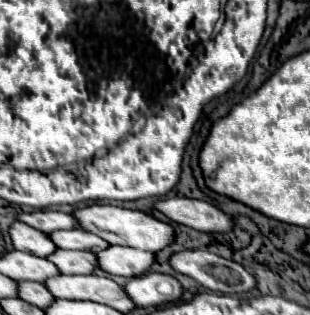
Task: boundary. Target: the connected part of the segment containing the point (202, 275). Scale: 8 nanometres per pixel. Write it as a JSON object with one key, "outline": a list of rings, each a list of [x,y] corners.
{"outline":[[[184,250],[172,254],[170,266],[172,270],[194,278],[204,288],[222,294],[240,294],[256,286],[254,276],[250,276],[240,264],[206,250]]]}

